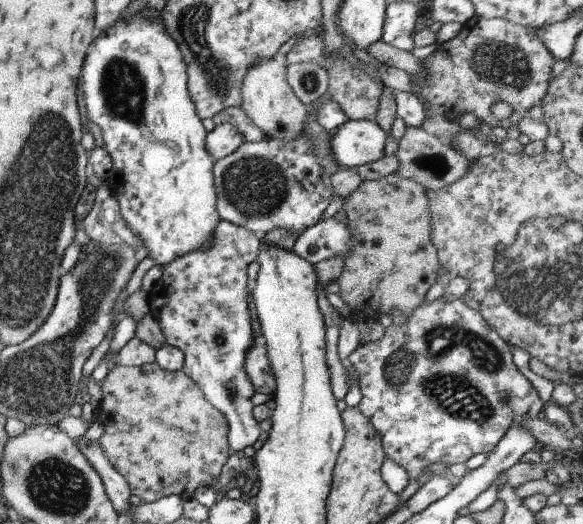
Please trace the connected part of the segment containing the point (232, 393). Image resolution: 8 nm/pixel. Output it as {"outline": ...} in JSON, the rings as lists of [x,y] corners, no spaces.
{"outline":[[[220,220],[210,237],[209,246],[185,253],[161,267],[159,294],[149,301],[152,314],[164,336],[165,348],[183,353],[181,371],[203,391],[204,397],[224,414],[228,424],[228,447],[234,451],[251,446],[261,432],[252,415],[253,405],[250,398],[255,392],[244,371],[244,354],[251,347],[253,328],[248,315],[248,286],[251,283],[247,279],[245,269],[257,258],[261,244],[259,237],[260,235],[245,227]]]}

